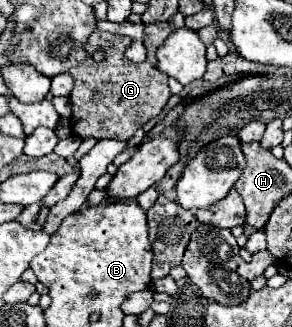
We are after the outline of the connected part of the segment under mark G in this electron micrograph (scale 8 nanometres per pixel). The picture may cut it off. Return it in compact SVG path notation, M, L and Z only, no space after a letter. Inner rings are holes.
M157 22L157 24L145 24L145 36L153 38L147 40L147 60L141 64L129 62L123 52L129 46L131 38L129 36L115 36L109 32L99 32L95 30L87 44L85 52L87 58L79 62L77 66L69 68L69 74L75 80L75 86L71 90L71 104L73 104L73 118L71 118L71 128L73 134L79 136L81 140L85 138L113 138L113 140L129 140L143 124L149 120L157 118L167 104L171 92L167 86L167 76L157 70L157 58L155 50L157 44L165 42L165 38L171 34L171 24L169 22ZM97 50L103 50L105 60L95 62L93 54Z

